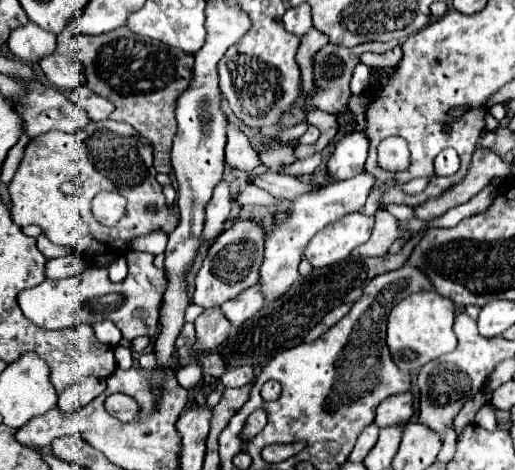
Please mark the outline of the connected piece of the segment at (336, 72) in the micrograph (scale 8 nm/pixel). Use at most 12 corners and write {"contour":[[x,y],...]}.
{"contour":[[391,42],[357,48],[327,44],[315,54],[313,104],[347,112],[349,80],[363,52],[387,52]]}

